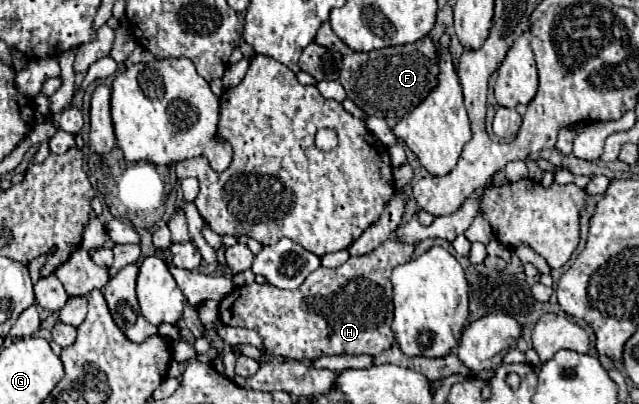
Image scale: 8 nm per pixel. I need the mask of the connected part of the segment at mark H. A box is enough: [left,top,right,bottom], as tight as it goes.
[220,236,416,362]

